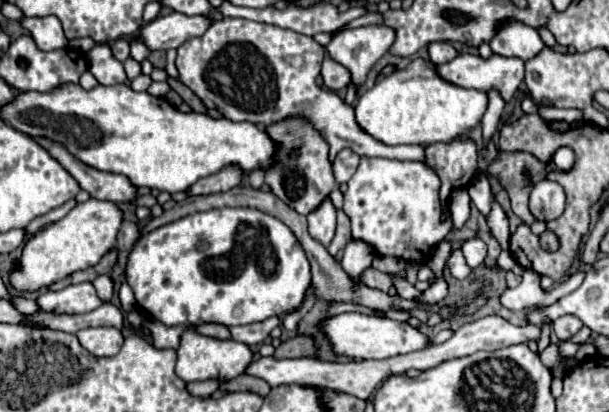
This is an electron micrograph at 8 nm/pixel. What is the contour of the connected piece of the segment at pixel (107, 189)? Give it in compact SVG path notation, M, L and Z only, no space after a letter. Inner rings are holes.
M36 136L34 138L52 158L56 158L84 188L92 198L96 200L110 200L110 202L130 202L136 196L136 188L126 180L126 176L120 174L108 174L102 170L96 170L84 162L80 162L76 156L72 156L62 144L46 138Z

